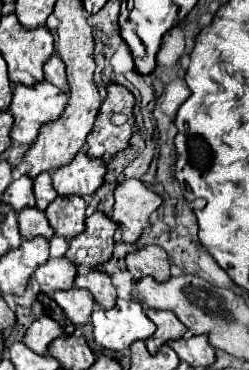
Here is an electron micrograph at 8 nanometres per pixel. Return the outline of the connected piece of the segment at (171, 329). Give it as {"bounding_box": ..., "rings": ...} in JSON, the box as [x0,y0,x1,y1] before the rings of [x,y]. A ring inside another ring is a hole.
{"bounding_box":[145,310,187,354],"rings":[[[147,310],[147,316],[157,326],[155,334],[151,338],[147,338],[147,342],[145,342],[147,350],[151,354],[155,354],[169,340],[183,338],[183,334],[187,332],[187,328],[177,320],[177,316],[171,310]]]}

